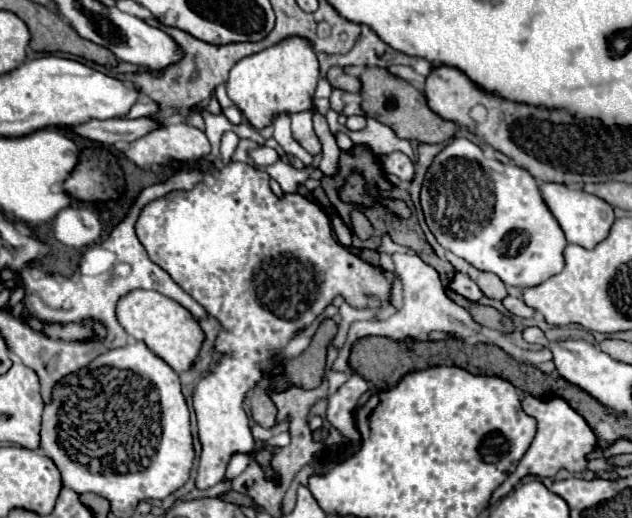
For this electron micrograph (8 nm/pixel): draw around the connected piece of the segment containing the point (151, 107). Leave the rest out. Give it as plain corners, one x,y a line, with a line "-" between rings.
139,100
125,118
141,118
141,116
157,114
157,112
159,112
159,104
157,102
153,102
153,100

